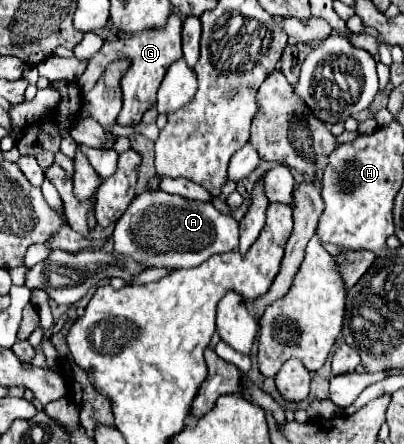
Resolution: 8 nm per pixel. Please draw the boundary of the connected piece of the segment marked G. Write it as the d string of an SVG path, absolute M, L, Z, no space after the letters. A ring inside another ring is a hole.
M170 16L164 30L150 30L150 32L140 32L140 34L120 34L120 36L106 40L102 50L92 60L88 60L86 70L77 81L82 94L95 86L109 63L116 62L116 60L128 60L130 66L128 66L126 74L122 76L124 106L118 116L118 124L128 124L128 126L138 124L142 120L142 114L156 104L156 90L158 90L166 70L170 68L170 64L174 64L176 60L182 58L182 38L180 38L182 24L184 24L184 18Z

